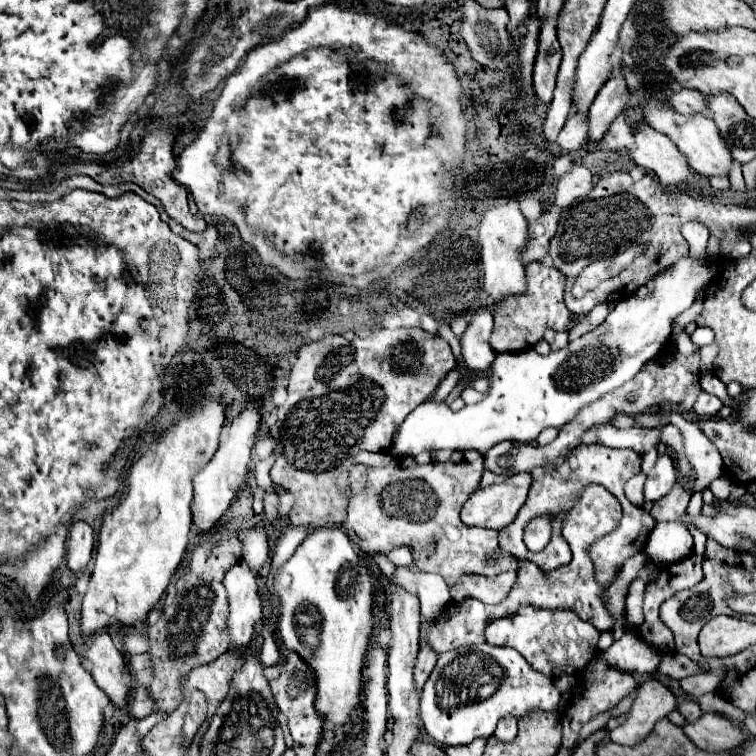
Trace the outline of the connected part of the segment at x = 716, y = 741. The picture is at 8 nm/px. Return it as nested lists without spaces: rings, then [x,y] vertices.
[[[712,711],[702,713],[698,721],[686,721],[682,729],[696,747],[706,751],[728,751],[744,741],[744,733],[734,721]]]

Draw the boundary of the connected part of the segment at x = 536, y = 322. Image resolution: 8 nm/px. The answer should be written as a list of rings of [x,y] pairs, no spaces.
[[[528,263],[526,265],[526,291],[520,295],[508,295],[502,299],[494,309],[494,331],[490,337],[490,347],[496,353],[506,351],[522,351],[534,347],[546,327],[554,331],[564,331],[570,323],[570,311],[566,309],[562,295],[564,295],[566,279],[556,271],[556,267],[548,267],[544,263]]]

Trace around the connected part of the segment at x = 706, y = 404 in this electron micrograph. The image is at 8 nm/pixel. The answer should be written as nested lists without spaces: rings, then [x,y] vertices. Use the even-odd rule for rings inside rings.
[[[704,391],[698,395],[698,399],[694,403],[694,411],[700,417],[716,417],[722,407],[724,407],[724,403],[716,395],[710,395],[710,393],[704,393]]]

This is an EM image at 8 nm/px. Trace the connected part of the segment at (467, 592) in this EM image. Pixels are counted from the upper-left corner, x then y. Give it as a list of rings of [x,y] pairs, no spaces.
[[[504,571],[494,577],[484,577],[484,575],[470,575],[462,579],[456,587],[454,599],[462,601],[464,597],[474,597],[480,599],[482,603],[500,603],[508,589],[516,581],[516,571]]]

